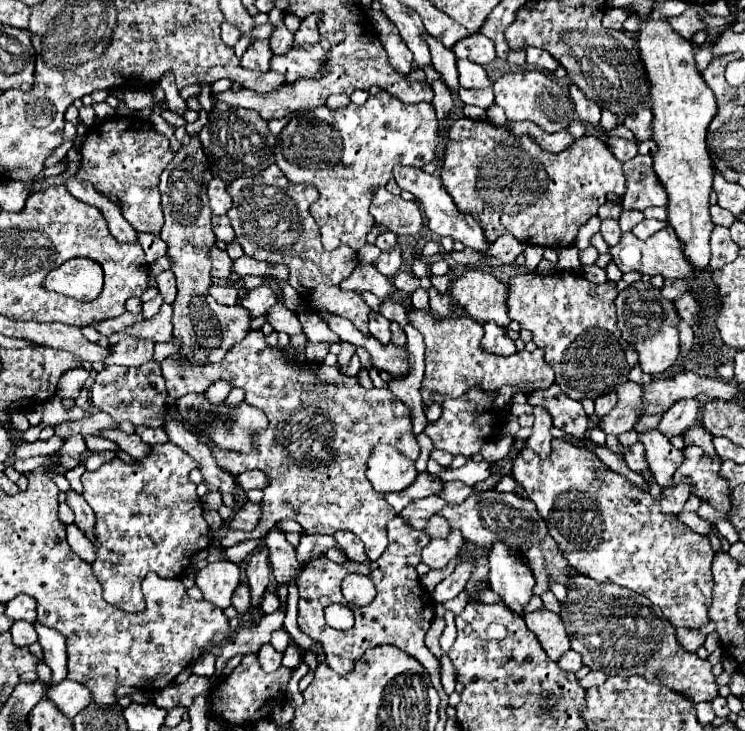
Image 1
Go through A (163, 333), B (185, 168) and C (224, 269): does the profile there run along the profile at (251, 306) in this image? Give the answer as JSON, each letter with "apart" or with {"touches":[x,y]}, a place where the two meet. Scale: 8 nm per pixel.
{"A":"apart","B":{"touches":[246,310]},"C":"apart"}

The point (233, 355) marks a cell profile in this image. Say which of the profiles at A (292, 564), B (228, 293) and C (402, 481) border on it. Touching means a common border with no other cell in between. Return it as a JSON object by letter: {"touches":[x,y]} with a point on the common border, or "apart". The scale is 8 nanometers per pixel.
{"A":{"touches":[267,532]},"B":"apart","C":{"touches":[369,457]}}

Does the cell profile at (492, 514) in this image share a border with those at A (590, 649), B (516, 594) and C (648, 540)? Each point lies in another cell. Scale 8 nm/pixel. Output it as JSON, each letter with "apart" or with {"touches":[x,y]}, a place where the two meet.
{"A":{"touches":[569,577]},"B":{"touches":[532,573]},"C":{"touches":[549,533]}}

